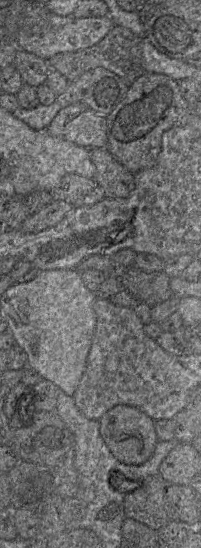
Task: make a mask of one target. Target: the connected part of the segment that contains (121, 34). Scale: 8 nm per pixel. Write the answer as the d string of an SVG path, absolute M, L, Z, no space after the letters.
M115 25L97 44L75 52L58 53L47 60L51 69L62 73L70 82L84 72L96 67L103 67L114 72L125 82L131 84L144 71L142 56L142 39L130 29Z

